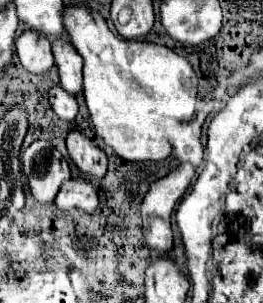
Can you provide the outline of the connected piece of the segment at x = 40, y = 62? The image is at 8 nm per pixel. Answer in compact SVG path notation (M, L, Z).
M25 30L17 40L17 56L25 70L41 74L53 66L51 40L43 38L43 34L35 34L35 30Z

